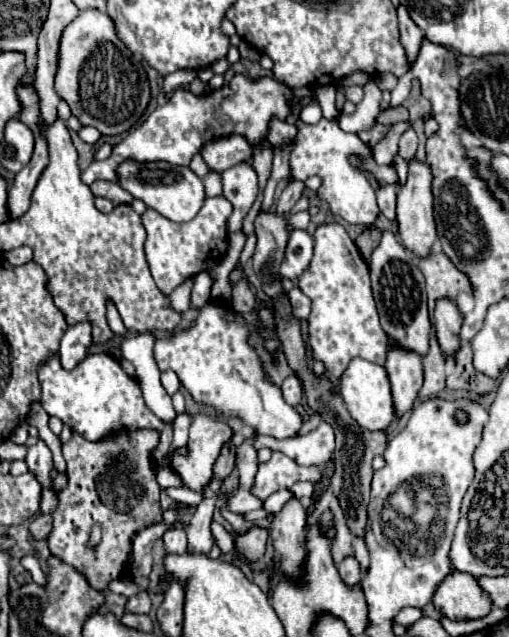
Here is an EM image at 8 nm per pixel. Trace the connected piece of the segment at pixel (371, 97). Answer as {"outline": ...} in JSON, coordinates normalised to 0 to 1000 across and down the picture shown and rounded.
{"outline":[[[729,124],[713,140],[717,140],[717,152],[701,165],[701,174],[694,181],[666,184],[666,199],[682,209],[729,203],[741,193],[741,181],[749,177],[749,140],[741,137],[741,130]]]}

